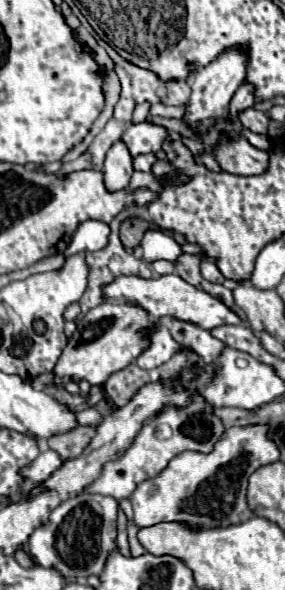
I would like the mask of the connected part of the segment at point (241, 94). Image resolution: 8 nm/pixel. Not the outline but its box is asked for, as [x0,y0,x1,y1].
[226,83,254,121]

